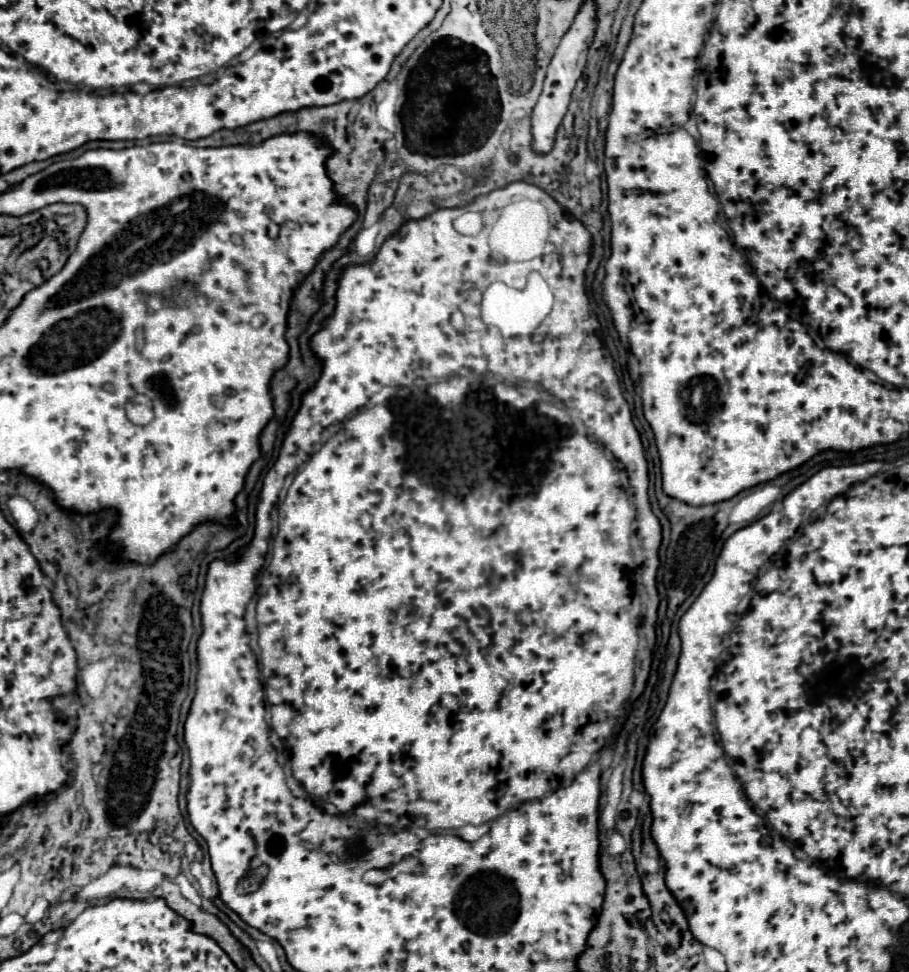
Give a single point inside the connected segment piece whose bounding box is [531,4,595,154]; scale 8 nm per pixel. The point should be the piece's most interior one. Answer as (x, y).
(567, 65)

